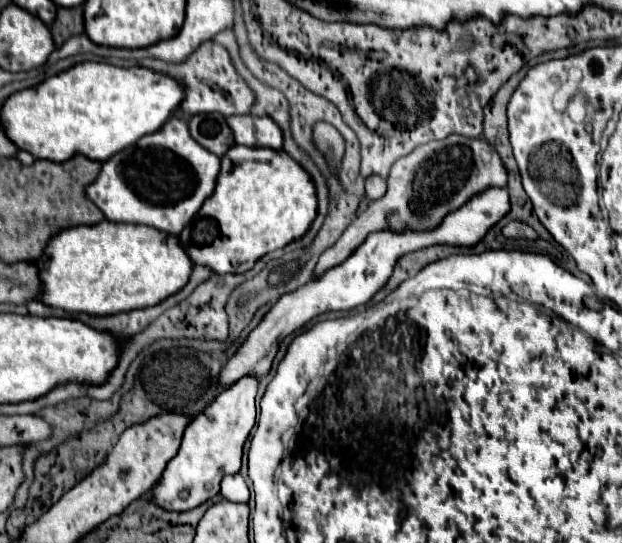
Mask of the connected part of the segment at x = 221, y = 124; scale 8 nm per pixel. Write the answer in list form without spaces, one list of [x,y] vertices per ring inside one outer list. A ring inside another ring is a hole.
[[[200,113],[190,117],[190,135],[208,151],[222,157],[234,143],[232,131],[228,129],[220,113]]]

